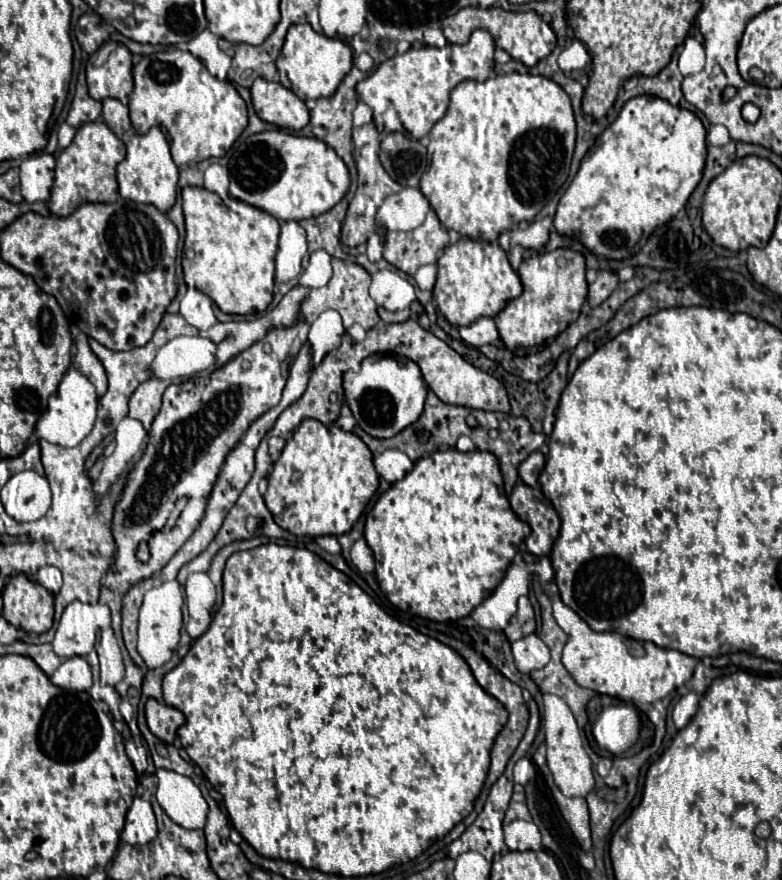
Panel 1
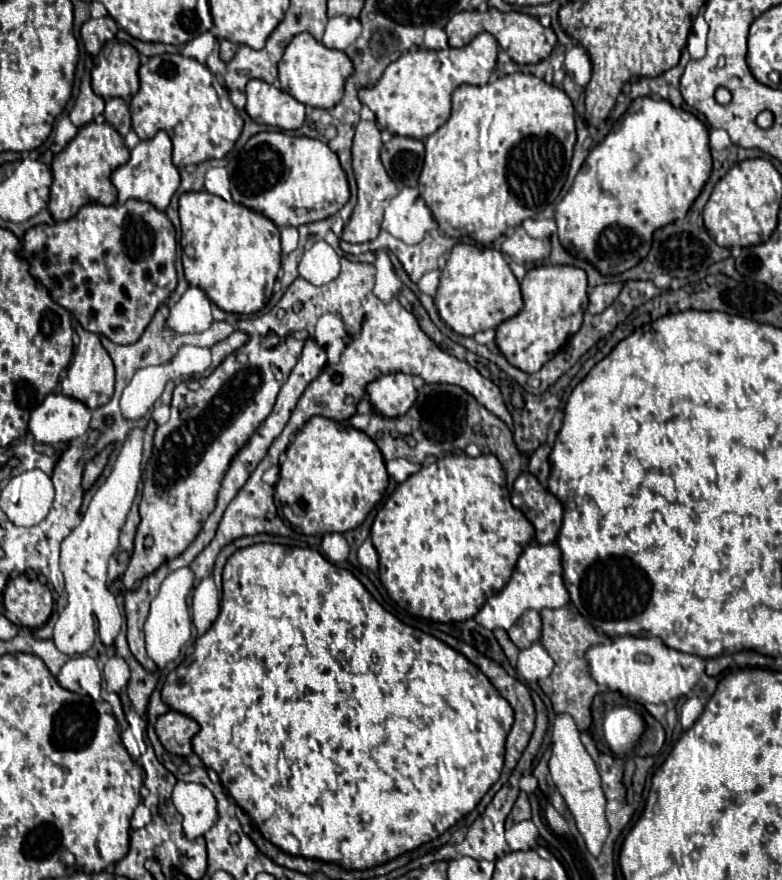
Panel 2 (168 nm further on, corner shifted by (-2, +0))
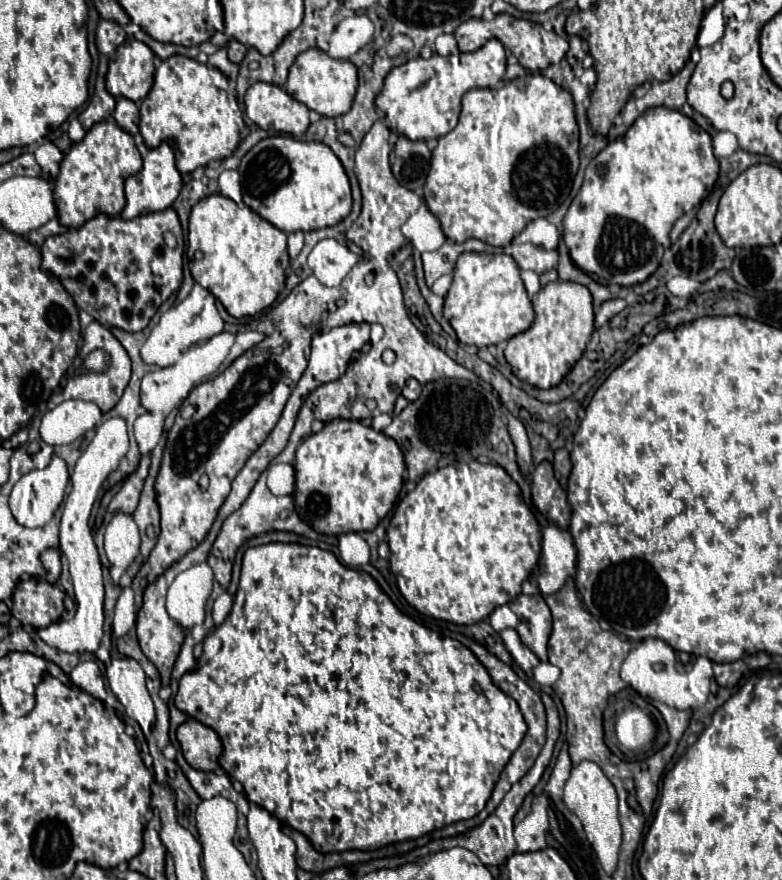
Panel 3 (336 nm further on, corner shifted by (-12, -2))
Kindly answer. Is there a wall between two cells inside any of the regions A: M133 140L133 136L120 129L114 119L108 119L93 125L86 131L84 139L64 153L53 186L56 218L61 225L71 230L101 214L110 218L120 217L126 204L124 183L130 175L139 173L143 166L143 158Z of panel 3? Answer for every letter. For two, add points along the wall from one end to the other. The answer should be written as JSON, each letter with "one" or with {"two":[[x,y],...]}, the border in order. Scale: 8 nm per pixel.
{"A":"one"}

